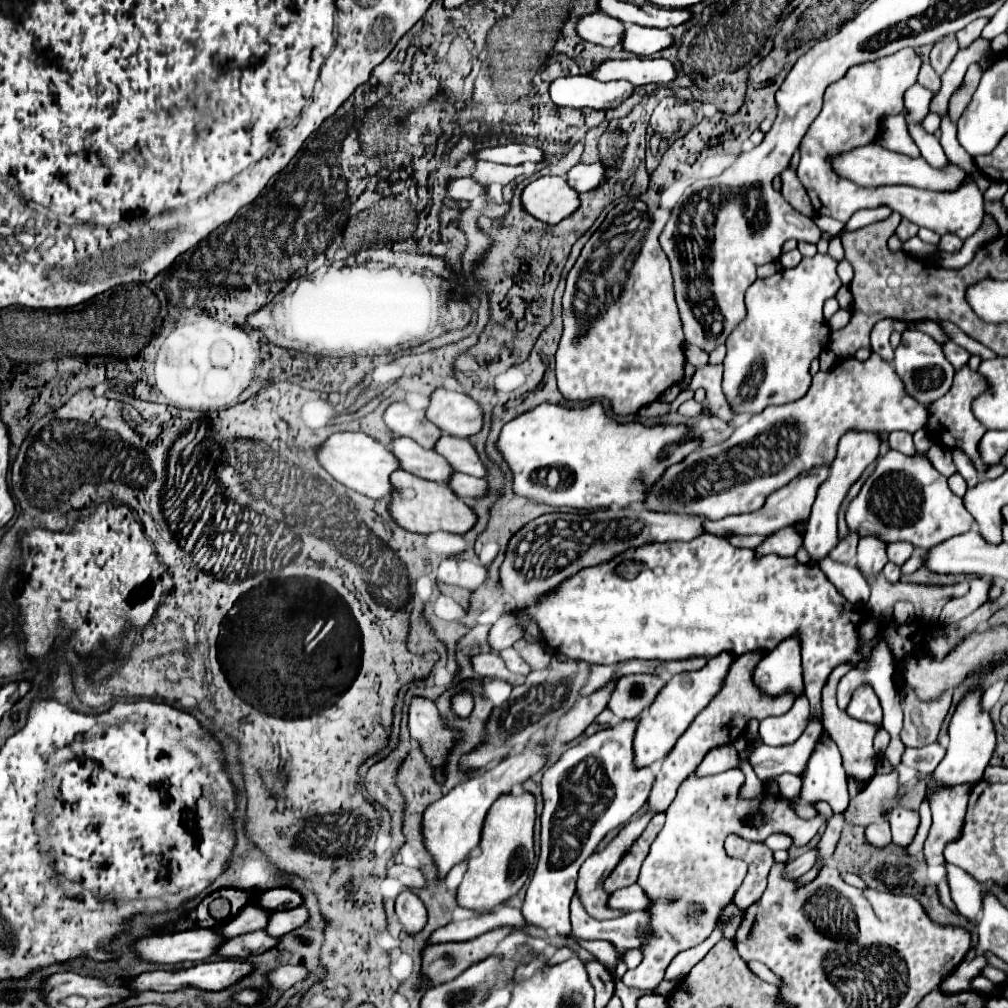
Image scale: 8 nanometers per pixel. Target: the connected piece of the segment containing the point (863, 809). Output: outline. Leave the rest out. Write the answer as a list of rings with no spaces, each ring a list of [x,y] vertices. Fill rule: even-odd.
[[[897,771],[887,773],[887,775],[875,775],[873,781],[863,789],[863,793],[859,793],[847,813],[845,813],[845,821],[847,823],[857,823],[857,825],[871,825],[877,819],[883,819],[885,807],[883,807],[883,799],[897,799],[901,791],[899,779],[897,779]]]

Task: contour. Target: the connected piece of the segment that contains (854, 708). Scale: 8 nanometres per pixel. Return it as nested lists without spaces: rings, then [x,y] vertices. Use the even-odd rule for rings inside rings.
[[[861,685],[861,687],[857,687],[857,691],[853,691],[853,697],[851,697],[851,703],[849,703],[846,712],[853,719],[881,725],[881,717],[883,717],[881,703],[879,703],[871,685]]]

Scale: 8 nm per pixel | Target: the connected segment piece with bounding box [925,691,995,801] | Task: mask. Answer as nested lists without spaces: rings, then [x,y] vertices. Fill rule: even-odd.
[[[969,693],[957,707],[951,725],[949,725],[949,747],[943,761],[933,771],[933,783],[925,791],[925,801],[931,799],[931,793],[939,787],[955,787],[963,783],[977,783],[983,779],[983,771],[995,749],[995,731],[989,713],[981,711],[981,693]]]

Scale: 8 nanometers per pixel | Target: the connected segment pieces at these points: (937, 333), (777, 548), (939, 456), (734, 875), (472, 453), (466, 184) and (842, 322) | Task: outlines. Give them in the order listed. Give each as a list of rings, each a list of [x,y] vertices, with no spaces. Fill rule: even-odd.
[[[919,321],[919,323],[907,323],[907,329],[919,329],[927,335],[931,335],[937,343],[947,343],[949,337],[947,333],[941,329],[941,323],[939,321]]]
[[[785,527],[777,533],[773,533],[761,547],[757,547],[757,553],[777,553],[777,555],[795,555],[797,549],[803,545],[803,537],[791,527]]]
[[[934,444],[927,453],[925,453],[925,457],[933,463],[933,467],[939,471],[939,473],[943,473],[945,477],[951,477],[953,473],[957,473],[957,467],[955,467],[955,463],[953,463],[951,451],[946,449],[945,447]]]
[[[731,769],[713,777],[695,777],[695,773],[689,775],[689,779],[683,781],[681,789],[677,791],[677,797],[671,803],[671,807],[665,811],[667,821],[665,827],[661,829],[661,833],[657,835],[657,839],[651,845],[651,851],[641,867],[641,875],[639,875],[639,885],[645,889],[645,893],[649,893],[649,897],[653,897],[653,905],[649,907],[651,917],[653,917],[653,941],[649,941],[649,945],[645,945],[643,951],[643,961],[639,967],[635,969],[627,969],[627,973],[621,977],[621,981],[629,987],[637,987],[637,989],[653,989],[653,985],[659,985],[663,981],[663,973],[667,969],[667,965],[671,963],[671,959],[679,953],[685,951],[689,947],[699,945],[703,939],[709,937],[709,933],[715,927],[715,921],[723,909],[725,903],[729,903],[737,891],[737,887],[741,885],[746,876],[748,866],[739,859],[731,859],[725,853],[725,839],[729,835],[739,835],[741,839],[753,841],[753,843],[763,842],[773,835],[773,833],[783,833],[789,835],[793,839],[793,847],[803,847],[805,839],[813,839],[815,833],[819,831],[821,825],[825,825],[825,815],[815,815],[813,819],[801,819],[795,809],[793,803],[799,803],[799,797],[793,799],[785,799],[779,795],[773,795],[767,791],[765,785],[769,785],[773,779],[765,779],[763,781],[763,793],[753,797],[753,799],[743,799],[739,795],[741,785],[745,783],[745,775],[739,769]],[[673,897],[677,897],[677,905],[673,905]]]
[[[443,435],[441,441],[437,441],[435,451],[441,453],[453,465],[455,471],[461,471],[461,473],[467,473],[473,477],[481,477],[481,479],[487,477],[487,469],[481,463],[481,459],[469,439]]]
[[[473,177],[455,179],[449,183],[449,197],[459,201],[473,201],[485,193],[485,185],[475,181]]]
[[[839,309],[829,321],[827,321],[827,325],[829,325],[829,329],[831,331],[837,331],[837,329],[841,329],[841,327],[845,327],[847,325],[847,321],[851,318],[850,311],[843,311],[843,309]]]

